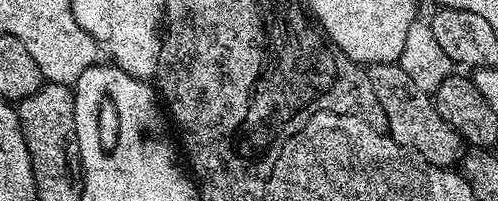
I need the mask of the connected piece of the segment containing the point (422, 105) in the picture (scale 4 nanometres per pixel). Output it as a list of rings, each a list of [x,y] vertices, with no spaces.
[[[397,63],[369,66],[368,76],[376,99],[380,99],[380,107],[384,107],[384,115],[388,115],[386,133],[392,140],[433,165],[454,167],[459,164],[464,152],[462,136],[436,111],[431,94],[420,91]]]

